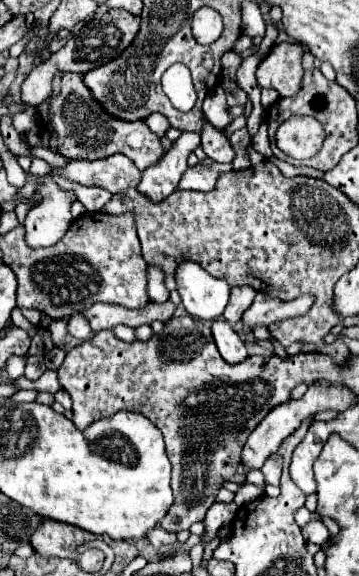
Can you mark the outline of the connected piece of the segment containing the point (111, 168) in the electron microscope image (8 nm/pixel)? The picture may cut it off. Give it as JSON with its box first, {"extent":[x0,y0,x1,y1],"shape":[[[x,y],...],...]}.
{"extent":[51,153,141,193],"shape":[[[121,153],[105,157],[101,161],[71,161],[67,167],[53,169],[51,173],[83,185],[97,185],[111,193],[121,193],[123,189],[137,187],[141,181],[141,171],[127,155]]]}

